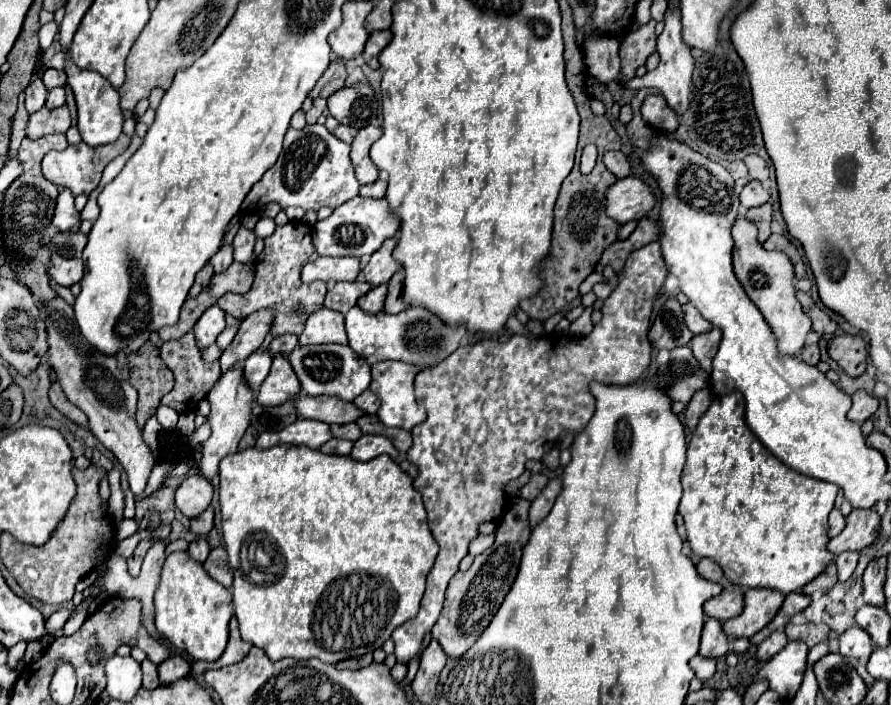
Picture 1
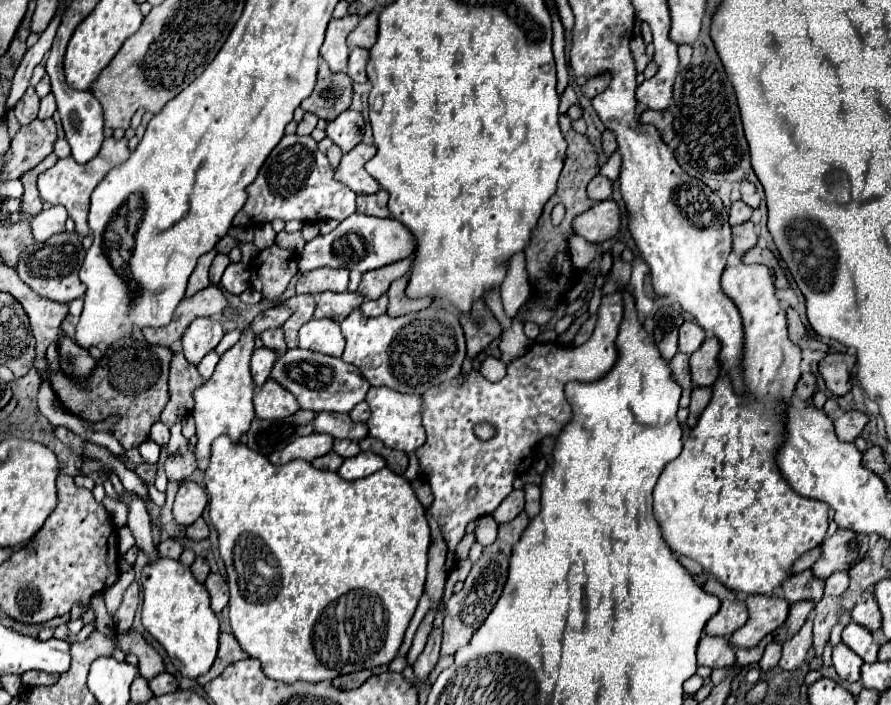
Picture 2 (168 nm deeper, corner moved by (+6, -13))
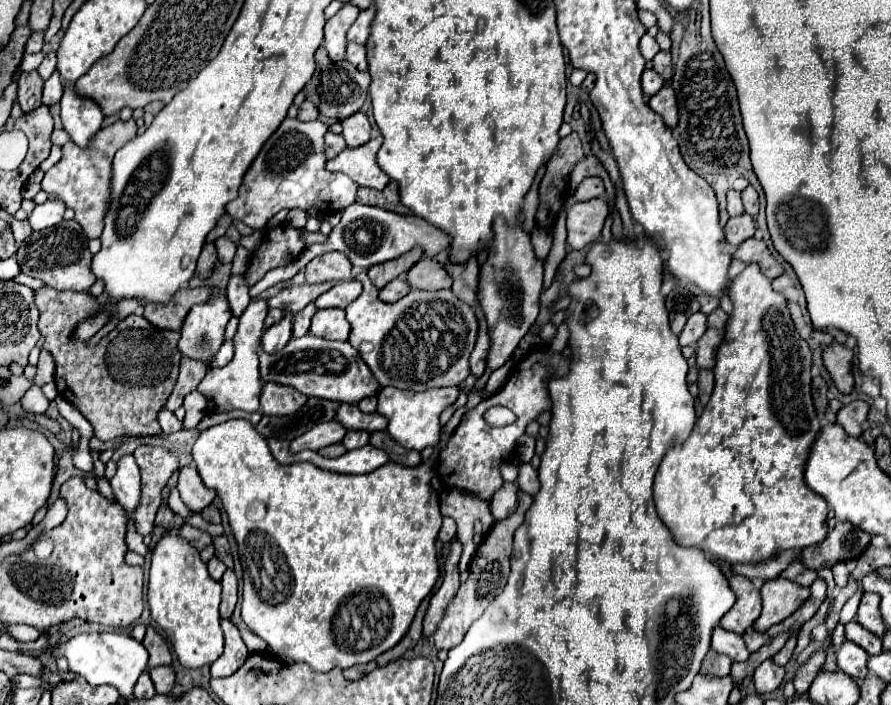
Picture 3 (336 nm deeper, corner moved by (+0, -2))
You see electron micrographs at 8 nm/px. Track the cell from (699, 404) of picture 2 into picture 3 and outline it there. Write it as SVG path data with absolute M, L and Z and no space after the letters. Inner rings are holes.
M701 369L699 371L699 401L701 401L701 405L707 405L711 393L713 393L713 385L715 385L713 371Z

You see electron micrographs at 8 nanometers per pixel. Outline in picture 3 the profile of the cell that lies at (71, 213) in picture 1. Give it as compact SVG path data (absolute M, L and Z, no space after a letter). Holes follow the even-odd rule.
M49 199L43 205L35 205L33 213L29 215L29 223L33 227L33 231L41 231L47 227L57 225L59 221L63 221L65 215L65 205L61 199Z

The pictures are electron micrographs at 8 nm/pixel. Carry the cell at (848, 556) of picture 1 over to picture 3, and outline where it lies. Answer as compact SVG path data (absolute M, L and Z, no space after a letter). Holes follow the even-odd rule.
M837 563L835 567L831 567L831 571L833 571L837 587L845 587L847 581L849 581L849 567L847 567L847 563Z

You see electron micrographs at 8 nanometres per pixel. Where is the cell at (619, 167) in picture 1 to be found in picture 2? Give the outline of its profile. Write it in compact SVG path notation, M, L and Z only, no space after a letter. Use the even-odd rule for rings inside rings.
M595 176L587 186L587 196L593 202L603 202L611 196L611 182L605 176Z

